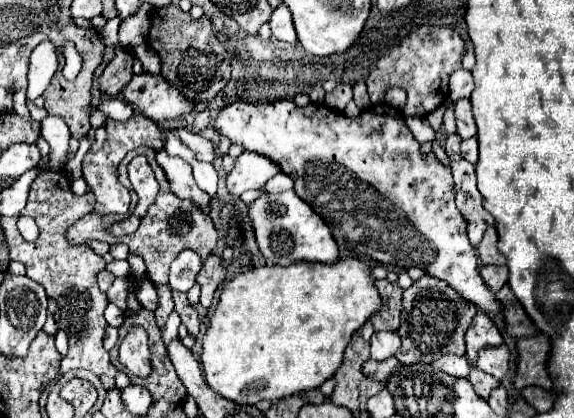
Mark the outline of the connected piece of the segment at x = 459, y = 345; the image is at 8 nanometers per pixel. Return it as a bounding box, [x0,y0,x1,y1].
[397,275,477,365]

